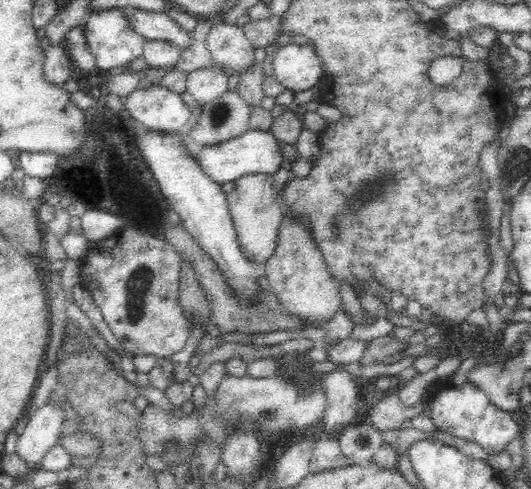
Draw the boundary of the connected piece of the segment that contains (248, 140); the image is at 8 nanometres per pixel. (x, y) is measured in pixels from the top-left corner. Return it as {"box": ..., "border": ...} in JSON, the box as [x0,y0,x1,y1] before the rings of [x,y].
{"box":[193,130,283,185],"border":[[[248,130],[246,133],[243,133],[243,135],[233,137],[233,139],[229,139],[229,141],[219,143],[219,145],[211,145],[203,148],[194,146],[193,150],[193,156],[195,156],[197,162],[201,164],[205,175],[220,185],[229,181],[235,181],[237,178],[251,173],[273,174],[279,167],[281,168],[281,163],[283,163],[280,142],[269,130]]]}

